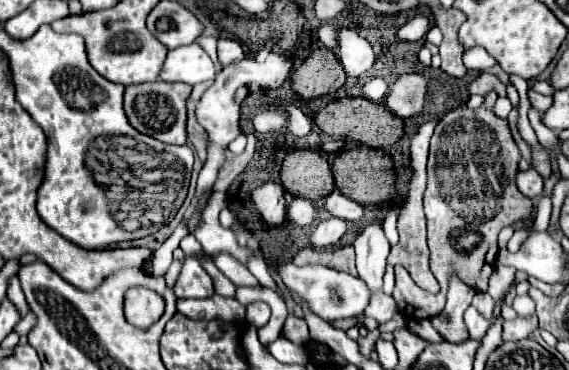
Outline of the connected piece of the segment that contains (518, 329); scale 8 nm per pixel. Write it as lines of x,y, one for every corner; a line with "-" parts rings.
517,317
515,321
505,321
503,323
503,341
521,341
529,337
537,329
537,319
525,319

